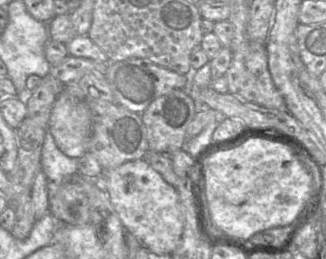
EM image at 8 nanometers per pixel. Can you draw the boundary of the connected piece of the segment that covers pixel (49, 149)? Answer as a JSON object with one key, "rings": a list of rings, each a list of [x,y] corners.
{"rings":[[[48,129],[41,150],[40,165],[48,182],[54,183],[55,187],[79,176],[77,158],[63,154]]]}

